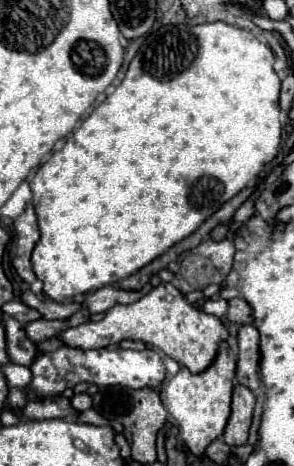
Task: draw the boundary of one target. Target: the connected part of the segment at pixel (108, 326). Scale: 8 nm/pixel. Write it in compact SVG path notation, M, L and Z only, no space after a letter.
M160 283L158 287L142 295L136 303L114 305L104 315L104 319L70 327L62 331L58 339L68 347L84 349L84 351L94 347L108 347L124 339L140 339L148 345L158 347L164 355L188 367L192 373L198 373L198 371L204 371L214 361L218 343L228 339L228 331L218 317L190 307L186 297L172 283Z

